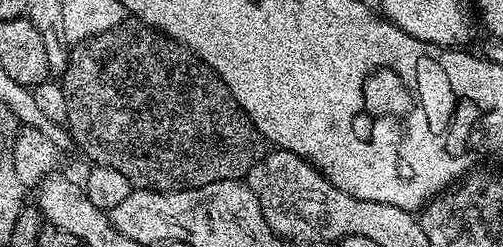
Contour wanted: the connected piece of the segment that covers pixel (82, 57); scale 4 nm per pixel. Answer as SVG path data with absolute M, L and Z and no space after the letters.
M125 21L114 29L106 29L106 33L98 33L75 44L68 52L68 64L64 66L64 73L59 76L58 82L66 96L66 130L71 135L73 144L77 148L80 146L85 157L92 159L88 161L95 166L118 169L118 173L122 173L122 177L126 177L126 181L130 181L133 188L141 191L185 191L191 187L210 185L214 181L243 180L244 174L255 163L257 166L266 154L266 140L260 136L250 117L238 105L238 101L234 101L228 86L189 47L183 47L181 43L154 30L147 23Z

